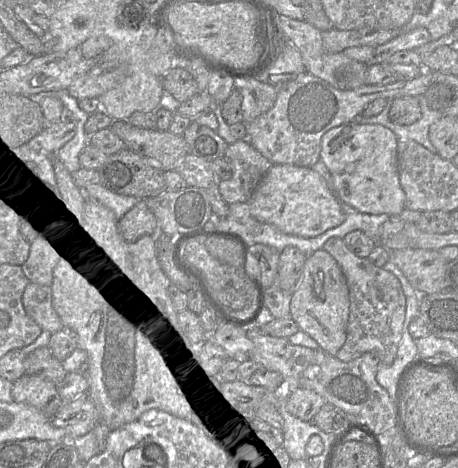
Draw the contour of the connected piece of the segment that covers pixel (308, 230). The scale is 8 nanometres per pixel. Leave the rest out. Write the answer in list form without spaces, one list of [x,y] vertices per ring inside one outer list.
[[[274,164],[247,203],[251,215],[258,221],[271,224],[286,234],[303,238],[316,237],[340,226],[346,219],[325,179],[312,167]]]

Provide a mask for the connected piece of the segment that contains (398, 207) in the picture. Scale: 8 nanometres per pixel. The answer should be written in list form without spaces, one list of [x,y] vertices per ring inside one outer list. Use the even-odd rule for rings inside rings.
[[[350,121],[324,133],[320,158],[332,174],[335,191],[346,204],[366,214],[400,215],[406,197],[399,180],[397,146],[398,139],[390,129]]]

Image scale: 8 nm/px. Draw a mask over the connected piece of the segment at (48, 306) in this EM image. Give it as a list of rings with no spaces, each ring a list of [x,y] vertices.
[[[29,282],[23,294],[23,305],[26,314],[32,318],[42,330],[51,334],[62,329],[63,324],[52,305],[52,288]]]

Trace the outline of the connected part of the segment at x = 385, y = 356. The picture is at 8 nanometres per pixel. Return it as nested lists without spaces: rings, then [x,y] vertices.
[[[342,238],[328,239],[323,250],[340,265],[349,290],[349,318],[344,345],[336,354],[343,362],[350,362],[365,353],[374,353],[380,362],[391,365],[402,338],[406,298],[399,280],[383,268],[374,266],[367,258],[353,254]]]

